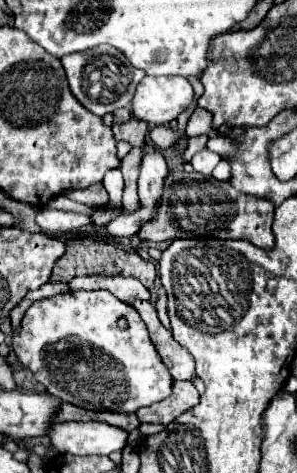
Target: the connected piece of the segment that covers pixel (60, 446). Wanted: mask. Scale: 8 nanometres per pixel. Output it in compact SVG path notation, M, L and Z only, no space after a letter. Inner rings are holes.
M66 421L66 423L52 423L48 429L48 439L50 445L56 447L58 453L72 453L72 455L110 455L112 451L122 451L128 433L112 427L108 423L98 423L98 421Z

